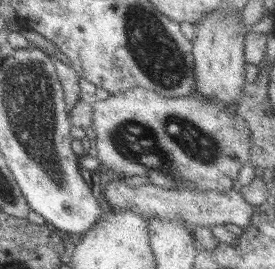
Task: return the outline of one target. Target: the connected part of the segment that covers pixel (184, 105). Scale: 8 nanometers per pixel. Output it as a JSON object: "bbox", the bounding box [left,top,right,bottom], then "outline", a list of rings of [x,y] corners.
{"bbox":[81,87,250,193],"outline":[[[138,87],[117,93],[117,95],[109,95],[106,100],[101,101],[84,95],[82,95],[81,98],[89,99],[89,106],[91,106],[91,110],[93,110],[91,125],[89,125],[95,134],[95,138],[93,138],[93,141],[91,142],[91,154],[98,161],[102,170],[121,172],[123,176],[140,176],[141,178],[147,178],[147,180],[149,180],[149,185],[168,190],[179,189],[179,185],[185,183],[185,185],[189,185],[193,191],[221,193],[230,190],[233,187],[233,182],[237,181],[237,172],[239,172],[239,168],[241,168],[244,163],[250,162],[249,132],[247,132],[243,120],[239,120],[239,118],[235,118],[233,114],[229,114],[225,106],[217,104],[217,102],[203,100],[203,98],[196,95],[180,98],[164,98],[152,91]]]}

